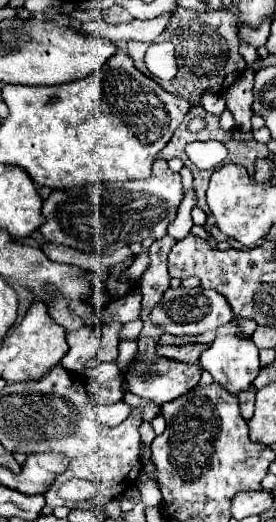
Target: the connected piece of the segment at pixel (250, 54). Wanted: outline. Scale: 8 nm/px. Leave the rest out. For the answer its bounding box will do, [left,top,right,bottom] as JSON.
[239,45,259,69]

